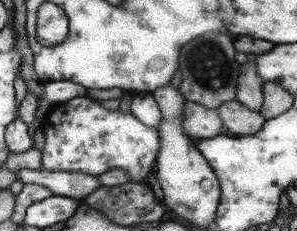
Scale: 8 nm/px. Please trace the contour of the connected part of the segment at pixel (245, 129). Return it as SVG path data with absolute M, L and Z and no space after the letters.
M237 99L220 104L216 110L222 118L225 132L232 135L250 136L250 134L256 134L266 123L266 117L262 116L260 111L250 110Z

